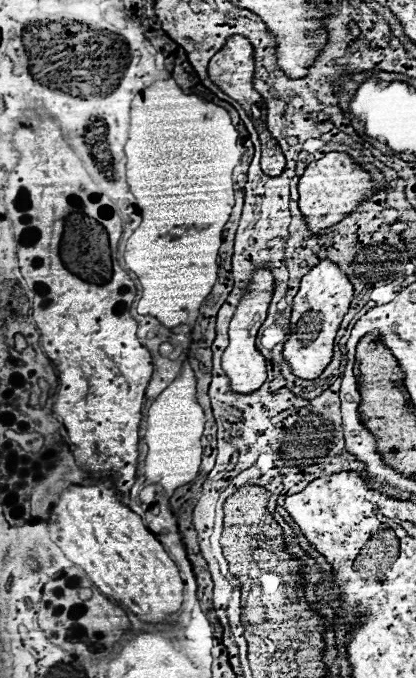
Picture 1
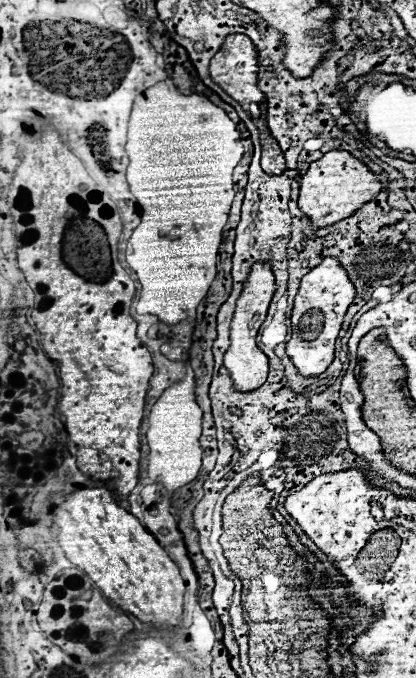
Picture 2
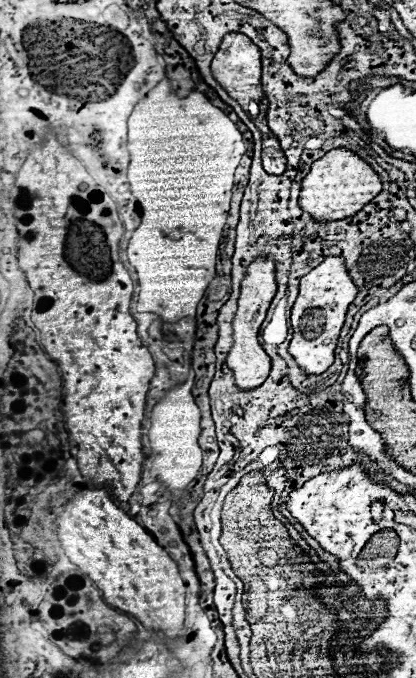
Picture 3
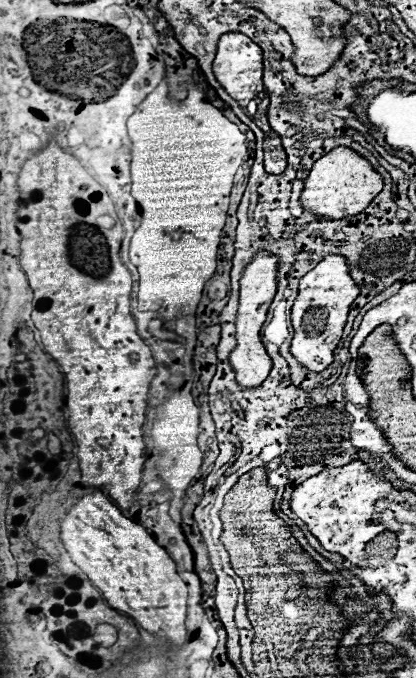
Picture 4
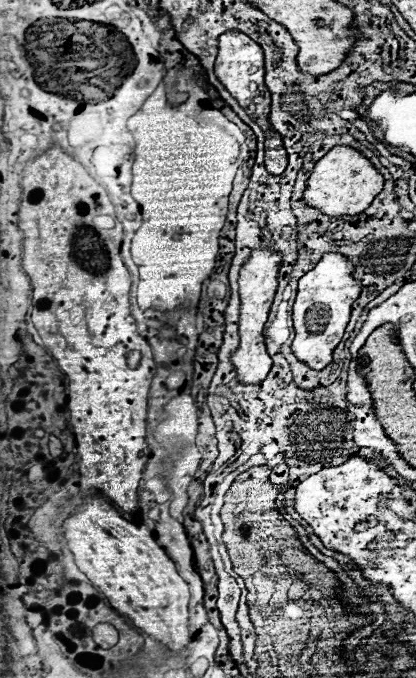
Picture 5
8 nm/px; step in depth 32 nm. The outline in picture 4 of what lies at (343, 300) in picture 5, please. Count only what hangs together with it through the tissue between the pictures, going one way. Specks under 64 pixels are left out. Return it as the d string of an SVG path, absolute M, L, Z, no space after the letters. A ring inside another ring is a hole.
M326 256L314 270L300 278L300 292L292 306L294 338L290 344L292 356L310 372L322 372L334 362L334 348L340 342L342 328L348 318L350 304L360 294L360 288L350 278L348 264L342 256Z

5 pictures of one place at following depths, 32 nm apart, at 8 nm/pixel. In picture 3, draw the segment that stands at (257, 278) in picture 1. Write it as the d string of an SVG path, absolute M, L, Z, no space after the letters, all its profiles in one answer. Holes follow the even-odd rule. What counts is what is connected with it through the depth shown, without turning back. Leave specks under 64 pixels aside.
M258 258L248 266L248 272L242 280L242 292L238 298L238 310L232 322L234 328L234 344L226 354L226 366L234 374L234 382L240 390L252 390L262 386L270 372L270 356L258 344L258 330L266 318L266 310L276 294L276 280L274 280L274 260L272 258Z

